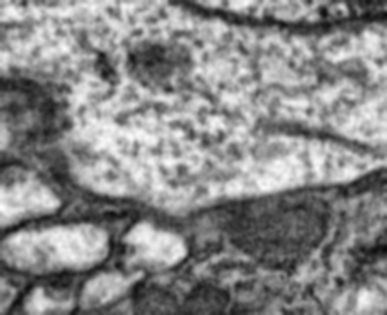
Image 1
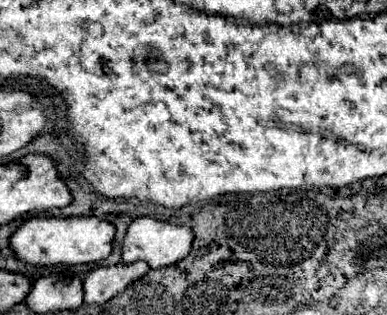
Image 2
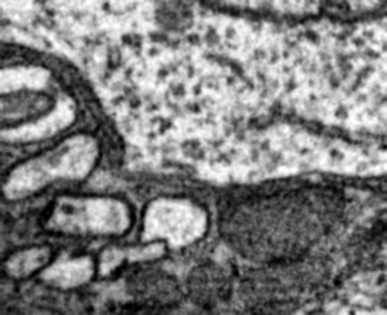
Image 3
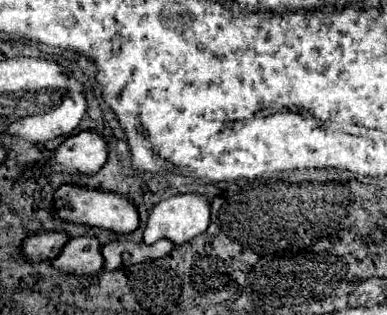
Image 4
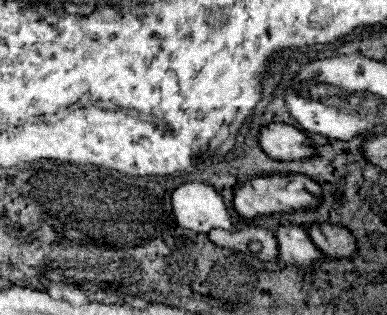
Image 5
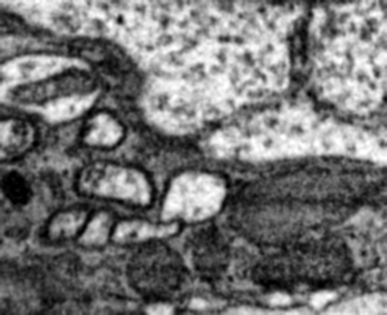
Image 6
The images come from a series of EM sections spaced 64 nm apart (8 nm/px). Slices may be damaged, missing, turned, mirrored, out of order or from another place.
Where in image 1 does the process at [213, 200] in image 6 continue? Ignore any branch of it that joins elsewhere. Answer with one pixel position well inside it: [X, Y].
[144, 246]

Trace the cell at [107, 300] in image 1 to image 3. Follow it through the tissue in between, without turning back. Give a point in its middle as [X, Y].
[112, 258]

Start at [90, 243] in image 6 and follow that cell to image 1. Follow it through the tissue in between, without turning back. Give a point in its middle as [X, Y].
[37, 305]

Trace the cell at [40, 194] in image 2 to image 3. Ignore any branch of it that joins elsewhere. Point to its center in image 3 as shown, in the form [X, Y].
[72, 159]

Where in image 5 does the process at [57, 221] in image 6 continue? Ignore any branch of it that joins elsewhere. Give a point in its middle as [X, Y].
[334, 242]

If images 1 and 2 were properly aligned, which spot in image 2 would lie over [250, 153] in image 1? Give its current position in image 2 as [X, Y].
[248, 151]

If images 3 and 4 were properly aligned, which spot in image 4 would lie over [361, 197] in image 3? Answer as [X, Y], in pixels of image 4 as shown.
[364, 197]

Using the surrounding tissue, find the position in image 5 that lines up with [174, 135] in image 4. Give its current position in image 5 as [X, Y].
[203, 129]

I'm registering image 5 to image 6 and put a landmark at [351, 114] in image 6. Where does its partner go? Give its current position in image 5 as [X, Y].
[27, 113]

